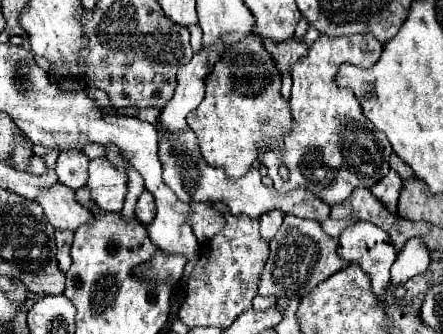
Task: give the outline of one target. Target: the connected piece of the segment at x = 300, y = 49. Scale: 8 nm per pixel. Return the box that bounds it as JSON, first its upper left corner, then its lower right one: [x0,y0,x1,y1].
[264,40,308,74]

